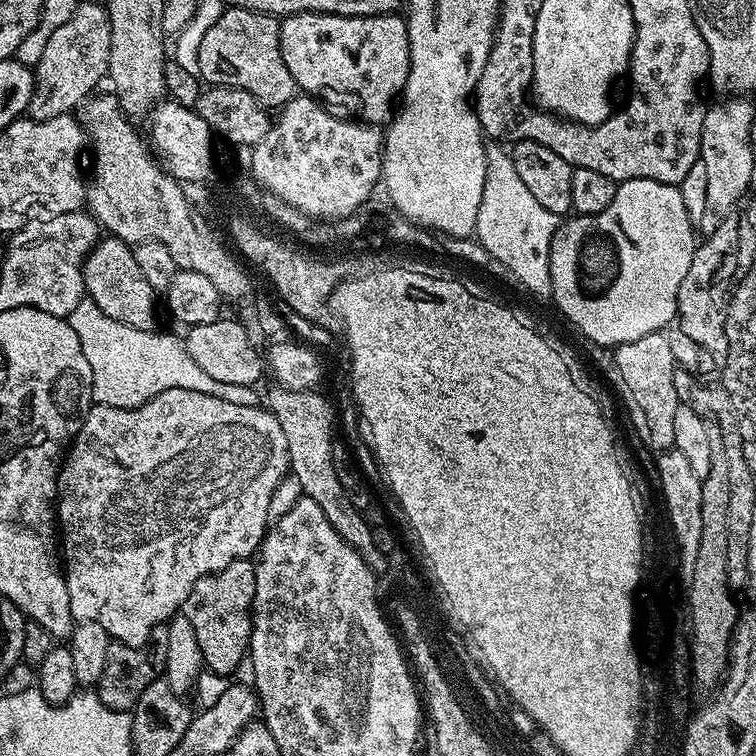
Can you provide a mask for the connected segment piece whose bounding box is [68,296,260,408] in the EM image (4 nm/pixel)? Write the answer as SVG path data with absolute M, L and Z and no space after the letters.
M84 297L68 317L71 329L82 343L82 352L90 362L92 376L92 399L96 404L115 408L137 408L150 398L157 397L170 389L197 390L212 394L222 401L240 406L257 407L258 391L255 387L226 384L214 380L194 362L186 348L185 341L174 334L143 331L117 322L102 313L95 302Z

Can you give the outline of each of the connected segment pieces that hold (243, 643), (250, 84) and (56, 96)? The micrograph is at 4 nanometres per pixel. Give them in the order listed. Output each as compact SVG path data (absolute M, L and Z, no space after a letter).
M251 559L235 560L222 570L198 578L194 590L186 598L182 615L194 626L198 637L198 650L202 650L204 667L219 676L231 677L237 666L249 655L252 642L252 599L256 593L256 565Z
M225 7L218 22L214 22L214 26L210 26L210 30L206 30L206 38L202 38L202 46L198 46L198 66L200 67L199 77L205 85L225 84L228 88L241 88L254 94L257 102L272 110L288 104L298 95L294 78L290 74L290 70L286 70L286 62L282 62L280 20L277 17L268 16L264 12Z
M80 2L68 22L50 36L34 67L36 85L28 103L27 115L34 120L49 120L75 113L97 91L108 75L110 62L110 18L103 3Z

